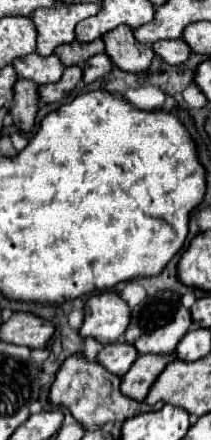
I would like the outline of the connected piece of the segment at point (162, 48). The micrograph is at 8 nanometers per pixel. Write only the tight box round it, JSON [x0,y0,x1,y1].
[152,38,192,64]

